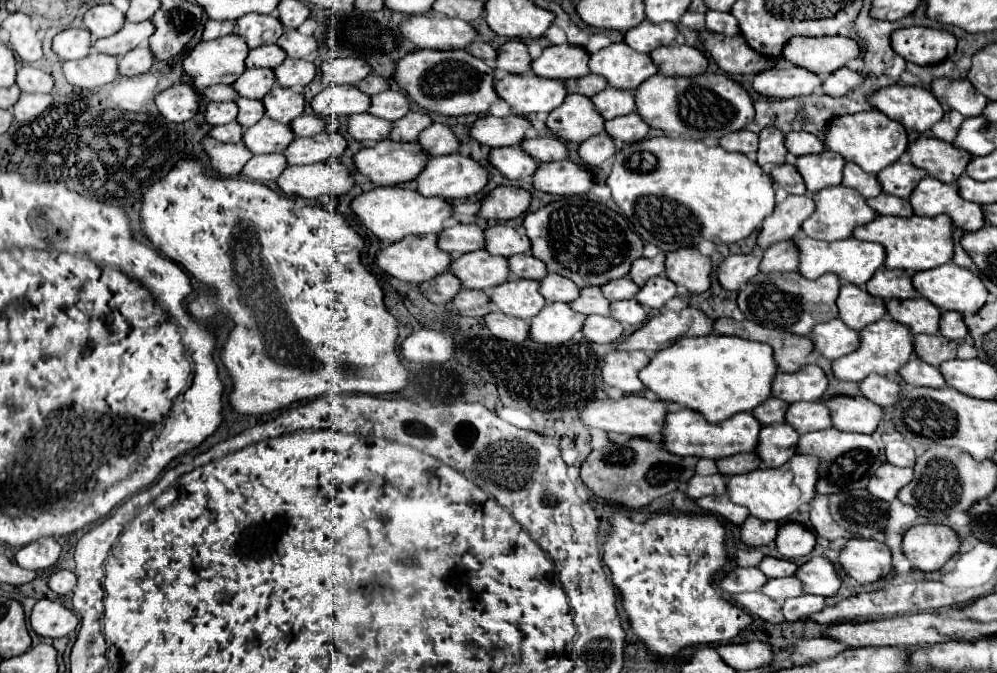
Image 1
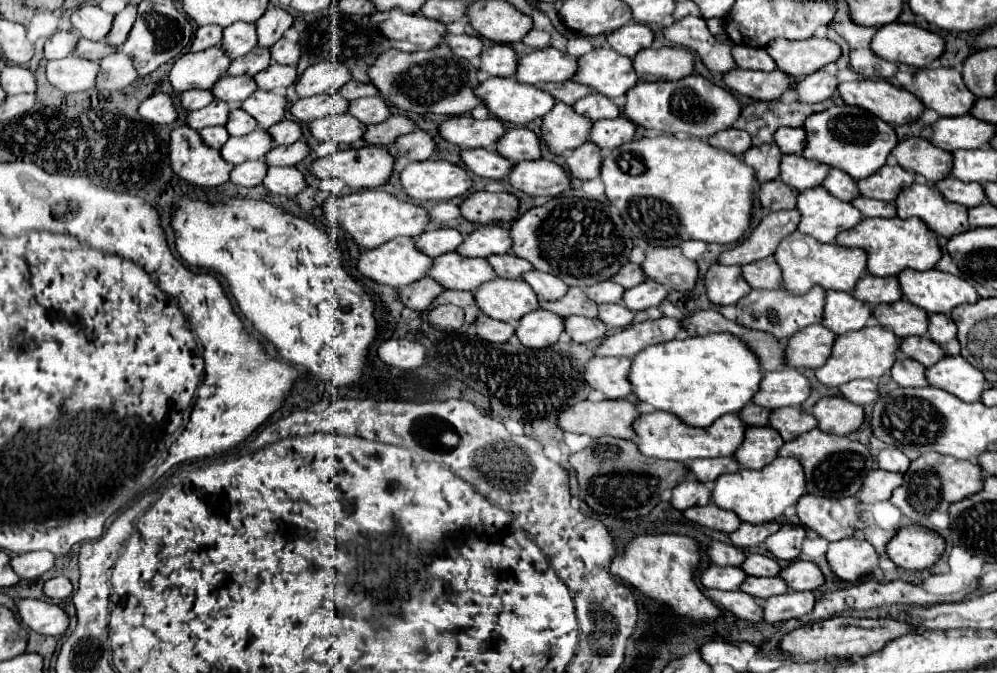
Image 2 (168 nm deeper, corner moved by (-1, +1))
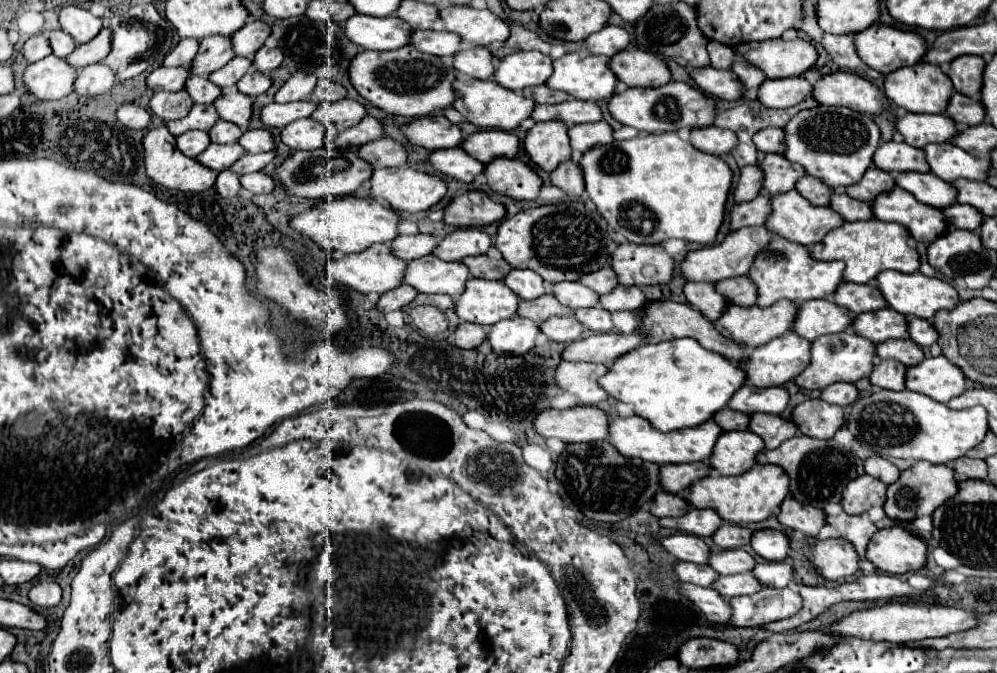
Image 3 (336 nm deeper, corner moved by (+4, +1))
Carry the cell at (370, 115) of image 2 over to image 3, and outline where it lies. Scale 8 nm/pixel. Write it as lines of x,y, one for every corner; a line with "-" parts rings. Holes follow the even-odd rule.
343,98
343,100
337,100
337,102
321,102
315,112
311,114
313,120
321,122
323,126
335,126
337,130
345,130
345,128
351,128
355,124
359,124
359,120
365,116
365,108
363,104
355,102
355,100
349,100
349,98

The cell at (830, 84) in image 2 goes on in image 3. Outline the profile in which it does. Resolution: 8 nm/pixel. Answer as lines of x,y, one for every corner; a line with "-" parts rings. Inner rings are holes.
803,78
765,80
757,90
757,100
767,108
791,108
811,96
811,84

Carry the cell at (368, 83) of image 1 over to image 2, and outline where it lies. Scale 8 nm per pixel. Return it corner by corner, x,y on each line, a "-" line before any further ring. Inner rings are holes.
350,80
348,84
344,84
344,88
338,90
338,94
342,94
348,100
354,100
360,96
374,96
374,94
378,94
378,90
372,84
362,84
362,82

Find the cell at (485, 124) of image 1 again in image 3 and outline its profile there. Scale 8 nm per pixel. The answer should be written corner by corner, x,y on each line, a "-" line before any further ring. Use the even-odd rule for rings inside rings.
441,114
417,118
411,124
403,124
401,132
411,146
419,146
419,148
423,146
427,150
453,148
453,146
461,146
463,142
463,130
451,124

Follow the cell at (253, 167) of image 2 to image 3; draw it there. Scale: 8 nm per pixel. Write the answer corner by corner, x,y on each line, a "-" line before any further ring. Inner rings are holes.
223,170
223,172
219,172
219,176
217,176
215,188
217,188
217,194
219,194
221,198
233,198
233,196
241,190
239,176
235,176
231,170

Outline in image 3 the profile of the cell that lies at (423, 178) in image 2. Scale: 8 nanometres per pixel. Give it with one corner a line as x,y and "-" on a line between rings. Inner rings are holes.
401,166
401,168
375,168
369,184
371,184
371,198
381,198
391,208
395,208
397,212
409,212
409,214
425,212
427,208
435,206
445,196
445,192
447,192
447,184
439,176
425,174
425,172
413,170
409,166

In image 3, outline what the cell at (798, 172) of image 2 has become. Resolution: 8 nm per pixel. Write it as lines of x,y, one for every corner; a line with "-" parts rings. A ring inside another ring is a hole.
759,154
759,168
763,170
763,186
771,196
791,190
795,180
805,176
799,164
791,164
781,154

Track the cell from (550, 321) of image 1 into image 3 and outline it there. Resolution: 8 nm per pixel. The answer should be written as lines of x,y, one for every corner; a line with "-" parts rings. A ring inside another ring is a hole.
515,316
511,320
501,320
499,324
493,324
485,340
497,354
521,356
533,348
537,334
539,326
533,320

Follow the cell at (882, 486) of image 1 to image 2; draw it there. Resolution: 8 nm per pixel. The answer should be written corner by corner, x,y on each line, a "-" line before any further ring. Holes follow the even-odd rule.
876,468
866,476
858,498
864,504
876,502
876,500
888,500
892,490
898,488
902,482
904,482
904,474
902,472
888,472
888,470

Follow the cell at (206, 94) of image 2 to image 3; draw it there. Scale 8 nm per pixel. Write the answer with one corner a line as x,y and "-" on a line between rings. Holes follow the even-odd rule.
179,90
179,92
159,92
149,100
147,110
153,116
159,116
163,122
169,120
177,120
187,116
187,112
191,110
193,100
187,96
187,92

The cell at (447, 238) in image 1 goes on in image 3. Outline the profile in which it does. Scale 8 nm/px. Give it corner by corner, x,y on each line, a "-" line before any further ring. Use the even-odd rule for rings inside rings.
415,234
415,236
397,236
391,242
391,252
393,256
411,262
415,258
427,256
433,252
437,240
431,234

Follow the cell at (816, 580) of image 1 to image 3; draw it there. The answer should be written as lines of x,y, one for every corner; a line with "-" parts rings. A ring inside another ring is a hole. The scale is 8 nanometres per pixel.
763,562
755,564
753,576
769,588
785,588
793,580
793,568
787,562

